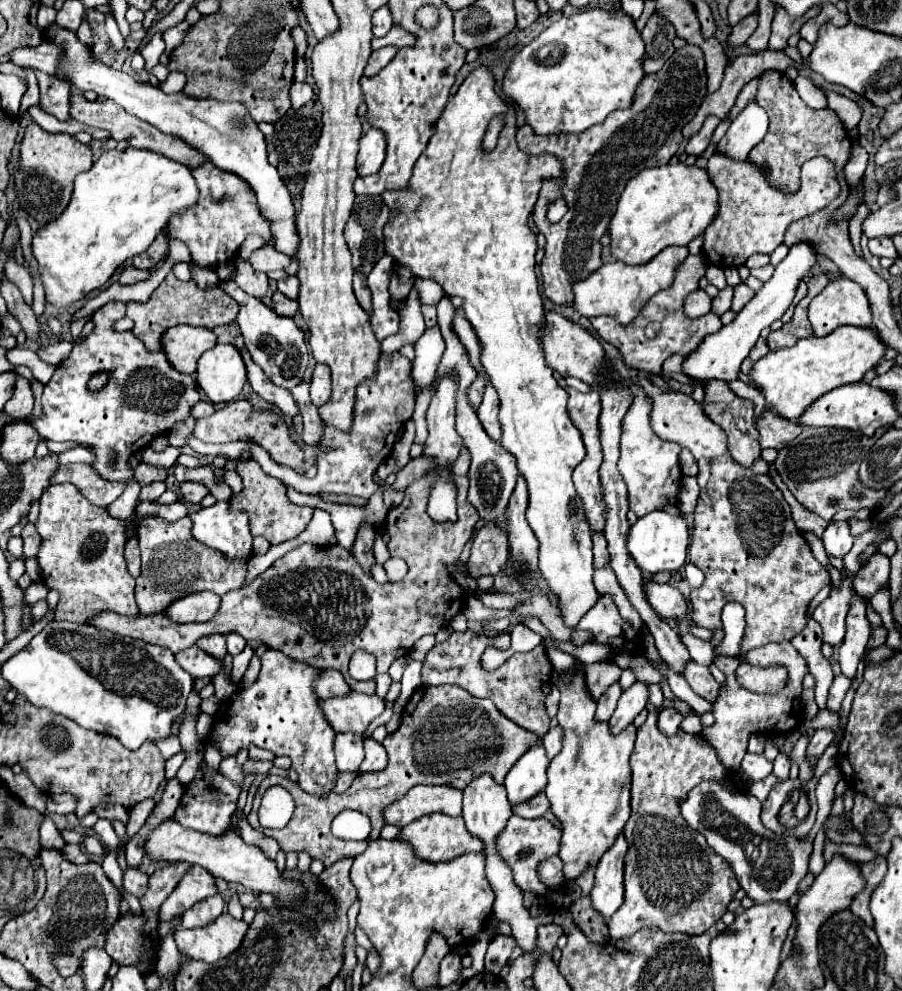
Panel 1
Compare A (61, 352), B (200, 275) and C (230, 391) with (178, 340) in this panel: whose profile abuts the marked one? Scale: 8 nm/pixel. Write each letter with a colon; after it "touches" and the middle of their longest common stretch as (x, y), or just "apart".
A: apart
B: apart
C: touches (200, 357)

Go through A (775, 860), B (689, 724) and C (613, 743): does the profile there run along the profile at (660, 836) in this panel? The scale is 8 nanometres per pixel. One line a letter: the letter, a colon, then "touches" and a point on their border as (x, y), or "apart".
A: touches (703, 834)
B: touches (689, 732)
C: touches (631, 782)

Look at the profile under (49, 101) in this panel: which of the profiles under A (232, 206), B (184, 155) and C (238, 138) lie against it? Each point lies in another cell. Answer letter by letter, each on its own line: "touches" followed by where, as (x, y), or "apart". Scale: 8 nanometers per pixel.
A: apart
B: touches (69, 101)
C: touches (65, 79)

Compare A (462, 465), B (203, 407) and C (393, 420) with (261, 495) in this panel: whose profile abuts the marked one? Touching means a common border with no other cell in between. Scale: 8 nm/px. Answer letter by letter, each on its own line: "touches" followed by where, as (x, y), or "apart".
A: apart
B: apart
C: touches (265, 472)

